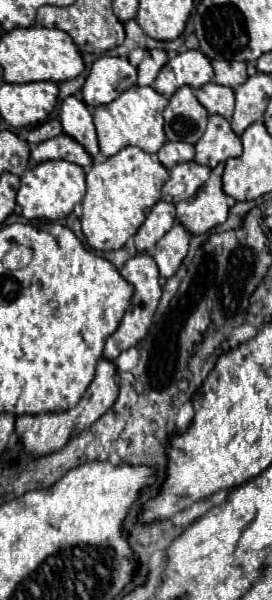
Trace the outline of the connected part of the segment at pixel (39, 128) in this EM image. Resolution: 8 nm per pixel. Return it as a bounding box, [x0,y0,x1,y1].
[25,120,63,144]

